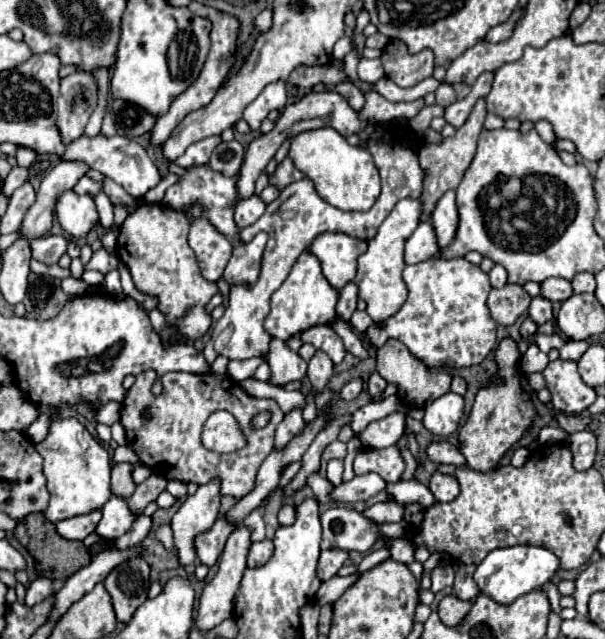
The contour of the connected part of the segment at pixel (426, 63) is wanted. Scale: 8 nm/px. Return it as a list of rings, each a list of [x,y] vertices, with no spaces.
[[[399,39],[389,41],[389,45],[383,49],[381,61],[387,77],[399,87],[413,87],[419,81],[431,77],[435,69],[431,49],[423,49],[421,53],[413,55],[407,51],[407,45]]]

